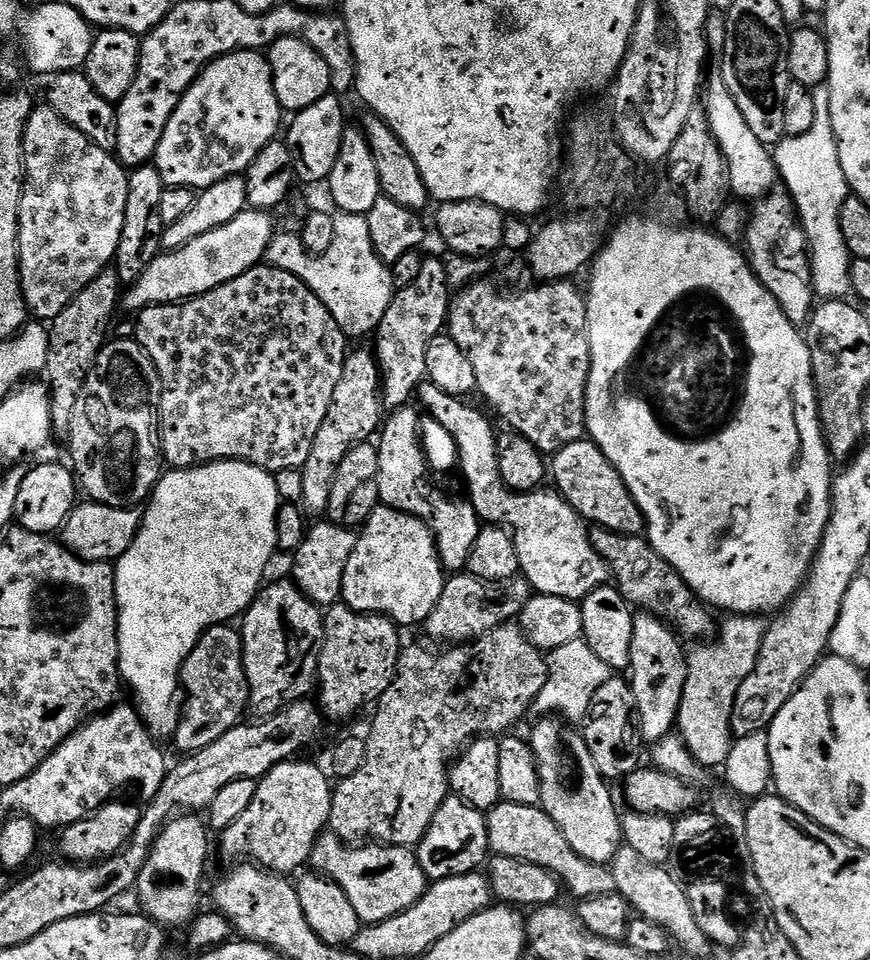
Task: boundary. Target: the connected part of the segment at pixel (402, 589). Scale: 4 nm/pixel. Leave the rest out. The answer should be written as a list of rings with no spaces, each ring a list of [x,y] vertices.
[[[378,507],[372,511],[367,524],[359,529],[354,554],[346,562],[346,574],[342,574],[343,603],[356,612],[375,612],[378,616],[388,616],[398,626],[404,624],[423,625],[424,619],[434,610],[444,589],[446,573],[440,564],[436,540],[430,529],[417,516],[407,516],[393,508]]]

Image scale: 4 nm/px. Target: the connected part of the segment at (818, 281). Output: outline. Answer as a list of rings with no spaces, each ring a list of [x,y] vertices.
[[[818,122],[813,129],[797,136],[785,136],[774,148],[776,171],[788,187],[791,203],[796,209],[800,227],[808,239],[812,266],[812,290],[824,300],[843,300],[852,296],[850,266],[853,256],[848,252],[838,214],[842,202],[850,195],[842,162],[838,160],[836,139],[831,125]]]

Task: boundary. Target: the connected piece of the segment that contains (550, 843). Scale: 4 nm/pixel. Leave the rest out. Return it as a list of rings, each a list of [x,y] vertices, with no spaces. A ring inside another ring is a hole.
[[[503,801],[494,805],[486,814],[488,821],[488,846],[497,856],[522,858],[522,862],[534,862],[542,870],[550,870],[562,885],[563,891],[576,896],[577,901],[589,900],[616,891],[614,874],[607,864],[590,862],[566,842],[566,834],[539,806],[518,806],[518,802]]]

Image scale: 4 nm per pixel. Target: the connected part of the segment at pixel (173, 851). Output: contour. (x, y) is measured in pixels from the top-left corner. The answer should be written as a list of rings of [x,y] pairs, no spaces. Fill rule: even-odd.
[[[177,815],[158,834],[150,858],[146,858],[146,866],[142,866],[142,874],[136,879],[135,891],[140,892],[143,915],[165,930],[191,925],[198,915],[200,883],[208,864],[208,836],[210,829],[199,815]]]

